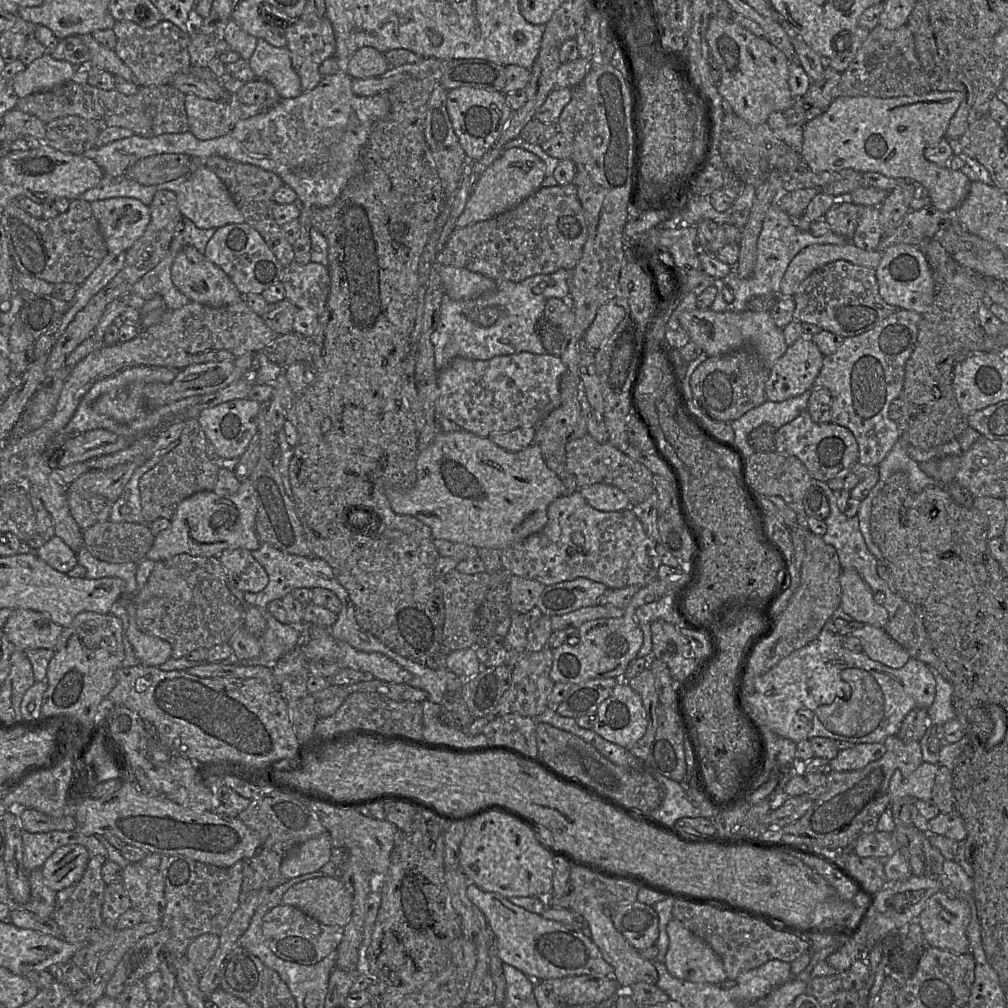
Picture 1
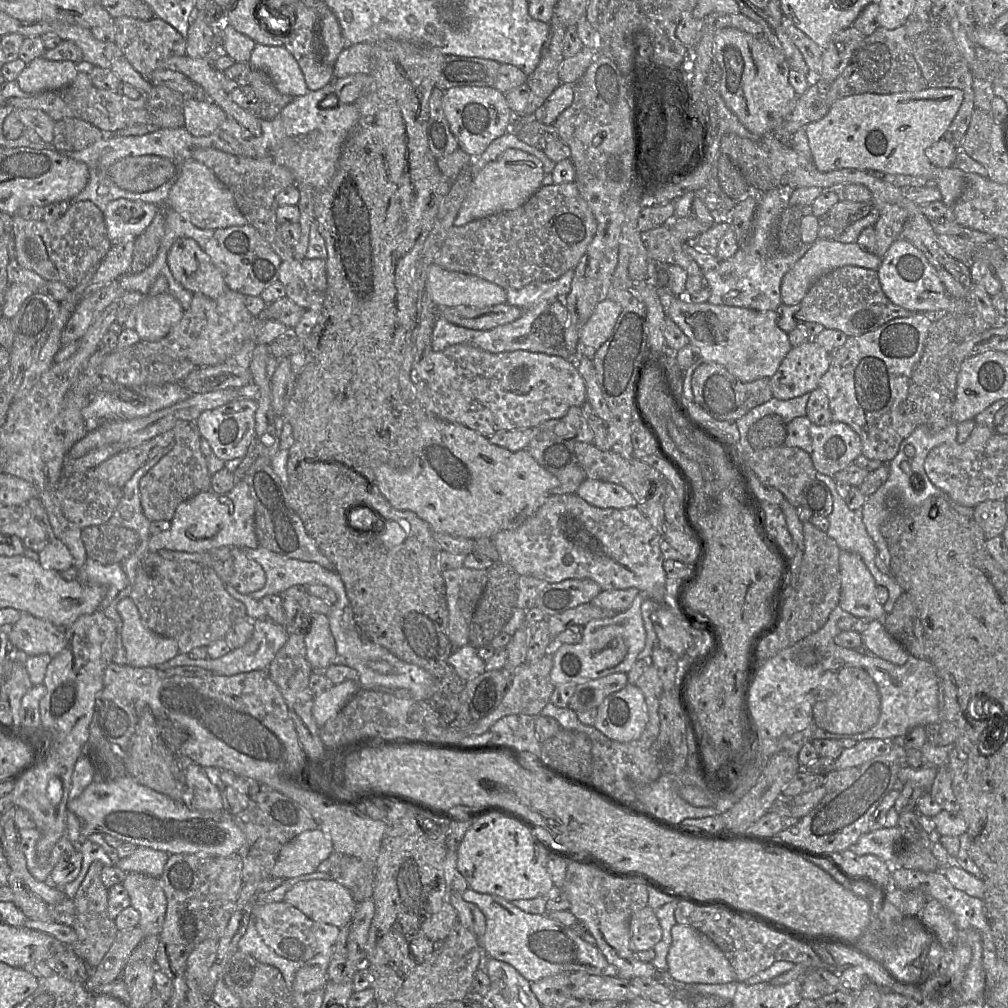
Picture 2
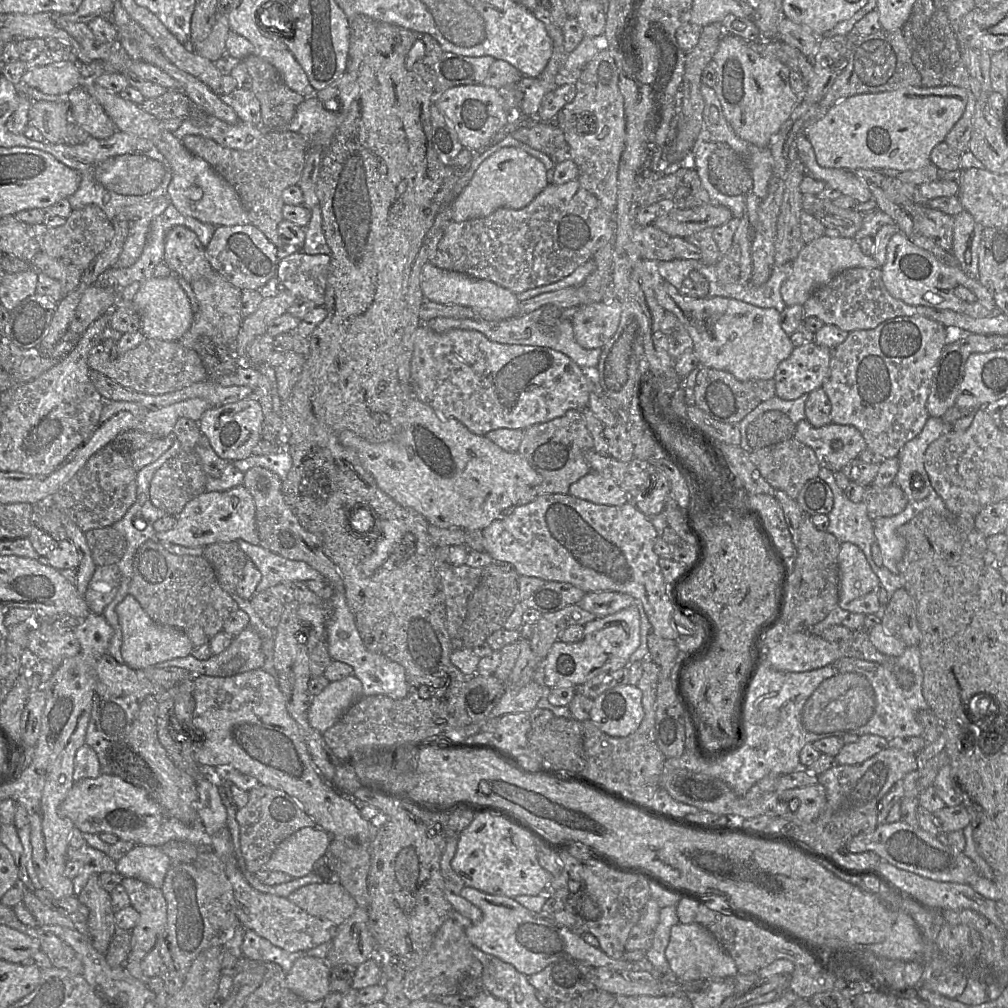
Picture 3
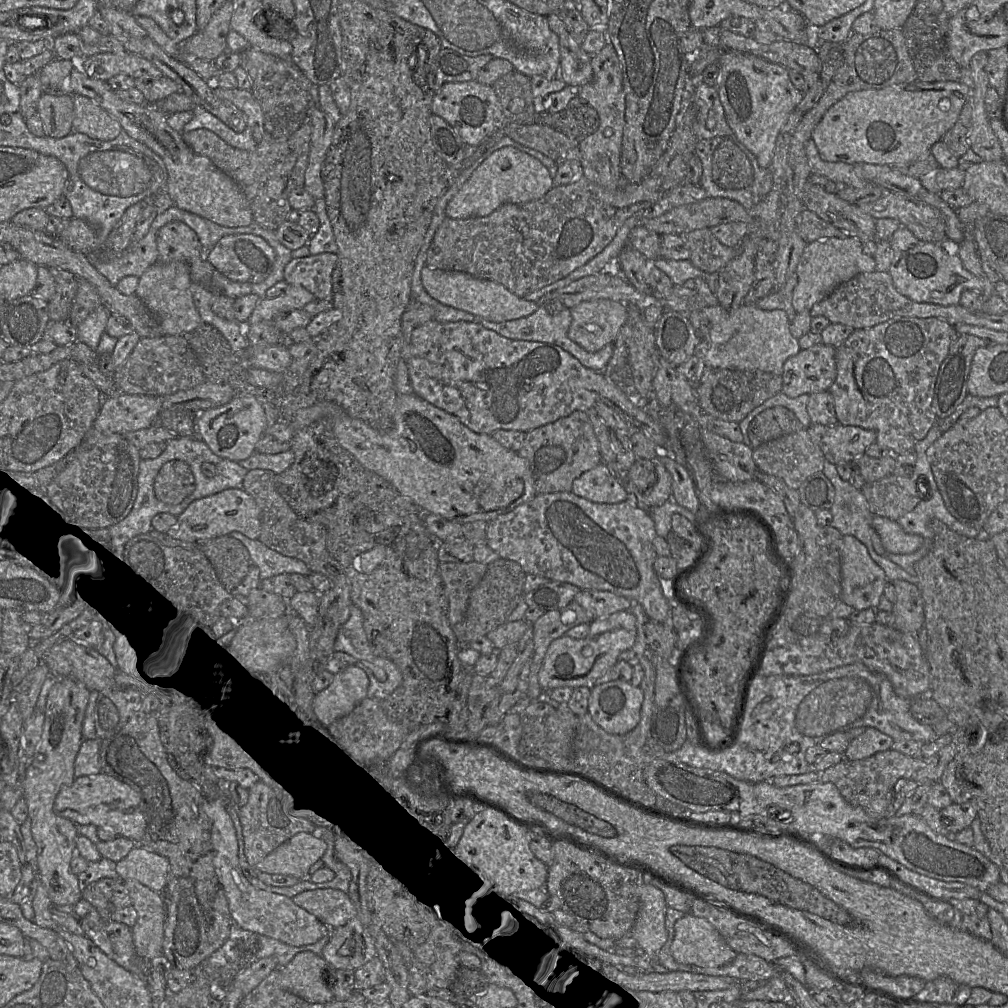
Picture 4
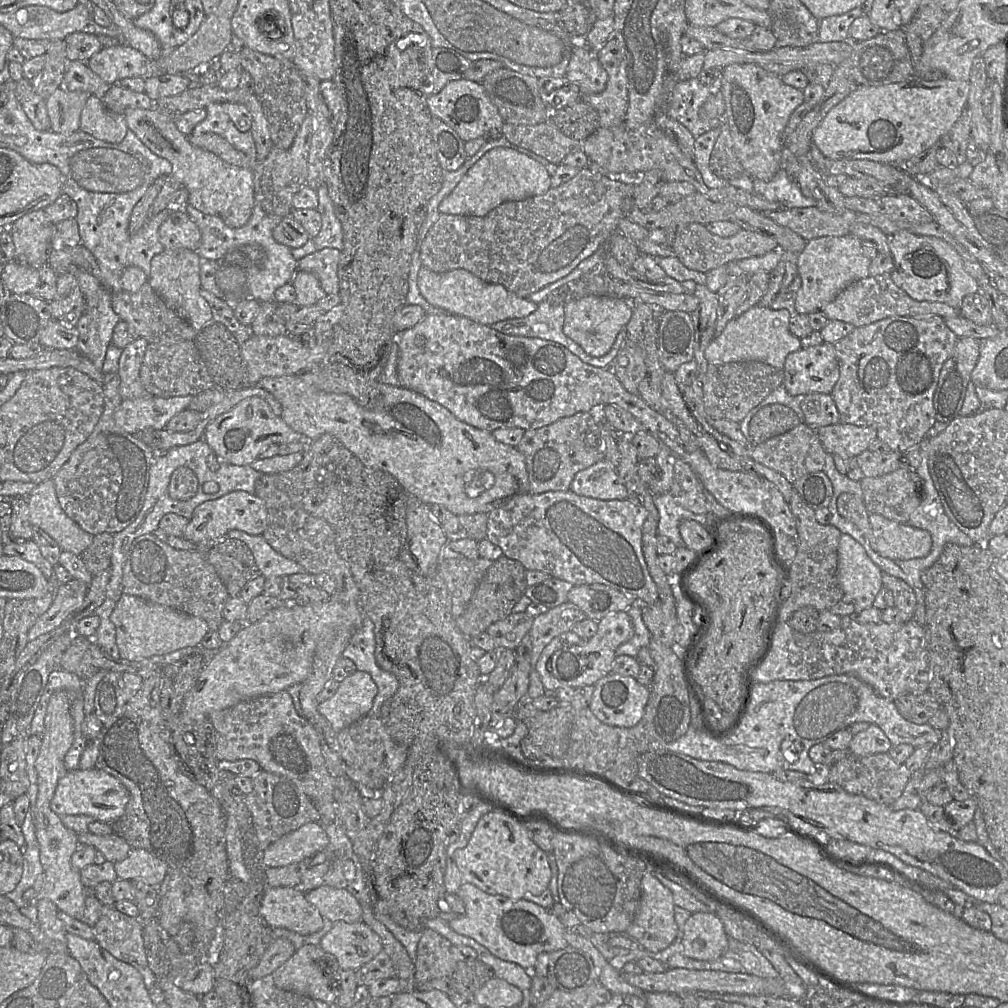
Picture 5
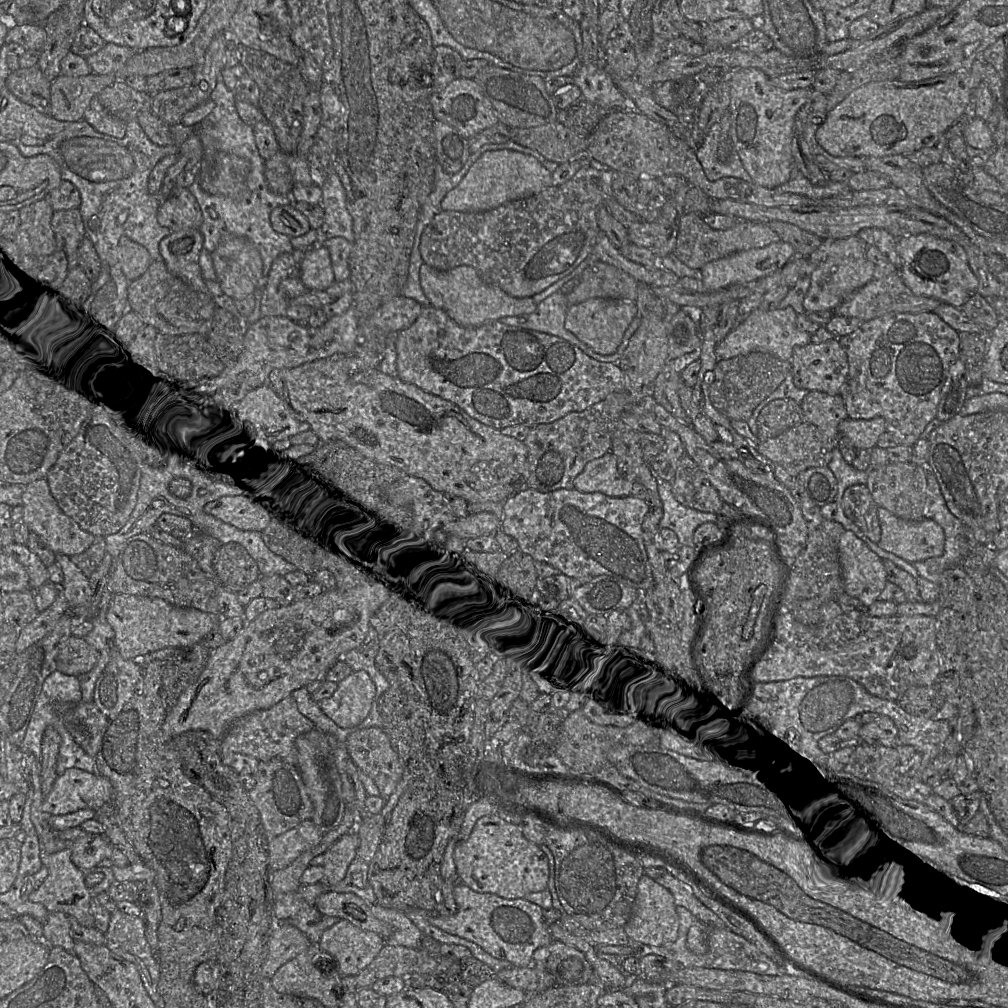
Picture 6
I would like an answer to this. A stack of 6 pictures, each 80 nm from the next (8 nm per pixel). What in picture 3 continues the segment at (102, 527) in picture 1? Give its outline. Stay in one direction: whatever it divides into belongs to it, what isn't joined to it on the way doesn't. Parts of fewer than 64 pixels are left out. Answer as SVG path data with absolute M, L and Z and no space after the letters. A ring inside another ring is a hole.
M111 526L90 529L84 534L96 567L117 564L126 551L125 537Z

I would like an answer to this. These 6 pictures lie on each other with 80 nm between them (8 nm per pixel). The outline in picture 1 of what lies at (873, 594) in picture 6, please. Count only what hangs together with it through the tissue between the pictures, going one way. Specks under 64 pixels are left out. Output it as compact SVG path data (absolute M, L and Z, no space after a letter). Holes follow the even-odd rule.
M854 568L840 573L842 598L840 609L863 624L884 628L890 616L883 606L874 601L873 592Z

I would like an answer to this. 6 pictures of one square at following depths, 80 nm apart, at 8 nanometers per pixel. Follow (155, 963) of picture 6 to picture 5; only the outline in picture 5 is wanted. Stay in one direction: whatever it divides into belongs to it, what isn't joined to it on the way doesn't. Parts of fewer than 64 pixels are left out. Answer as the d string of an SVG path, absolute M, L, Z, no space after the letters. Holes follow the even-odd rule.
M103 905L99 920L93 926L93 930L95 941L103 949L111 953L116 959L130 964L139 971L150 995L158 1003L158 999L162 998L162 992L159 987L159 981L148 965L143 939L143 923L140 918L127 916L114 907Z

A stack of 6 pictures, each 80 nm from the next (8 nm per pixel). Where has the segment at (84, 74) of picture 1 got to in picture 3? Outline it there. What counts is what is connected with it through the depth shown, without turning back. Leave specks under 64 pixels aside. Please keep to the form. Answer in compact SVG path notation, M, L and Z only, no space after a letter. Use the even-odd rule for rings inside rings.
M76 59L26 69L21 82L39 90L45 95L66 97L67 103L70 106L70 120L78 124L92 138L106 139L117 131L115 124L105 113L102 106L87 92L85 81L83 81L80 74L79 63Z

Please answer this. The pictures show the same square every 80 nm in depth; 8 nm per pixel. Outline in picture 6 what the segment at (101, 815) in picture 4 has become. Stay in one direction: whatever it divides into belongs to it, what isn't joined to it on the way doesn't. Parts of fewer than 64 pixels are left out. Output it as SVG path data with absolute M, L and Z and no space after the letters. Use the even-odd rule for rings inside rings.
M70 768L57 776L50 793L44 798L42 811L51 815L66 815L81 809L97 811L111 800L114 800L114 789L109 779L98 773Z

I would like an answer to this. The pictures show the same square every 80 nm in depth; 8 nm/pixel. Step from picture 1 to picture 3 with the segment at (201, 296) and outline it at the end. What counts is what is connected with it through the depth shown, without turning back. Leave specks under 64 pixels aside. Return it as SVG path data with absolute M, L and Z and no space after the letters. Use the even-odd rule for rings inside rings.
M174 226L165 238L165 265L177 276L192 284L207 275L213 268L206 258L205 247L197 235L185 226Z

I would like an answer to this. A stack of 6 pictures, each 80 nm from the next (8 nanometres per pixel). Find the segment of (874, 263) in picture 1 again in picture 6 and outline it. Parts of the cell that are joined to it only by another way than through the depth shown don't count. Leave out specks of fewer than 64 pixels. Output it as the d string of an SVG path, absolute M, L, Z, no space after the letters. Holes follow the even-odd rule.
M858 236L822 240L819 248L808 256L814 271L803 300L805 312L833 311L851 293L873 280L875 264L866 258L866 247L867 243Z

